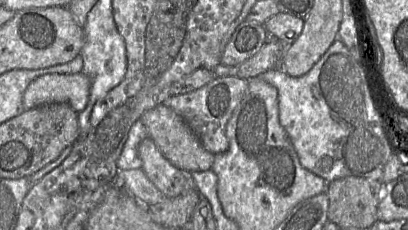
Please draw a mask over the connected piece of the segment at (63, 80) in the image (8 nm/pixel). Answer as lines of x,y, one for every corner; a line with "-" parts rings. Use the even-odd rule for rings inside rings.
82,72
76,74
44,74
32,80
23,93
25,111
45,104
67,104
76,113
83,111
88,103
91,79

